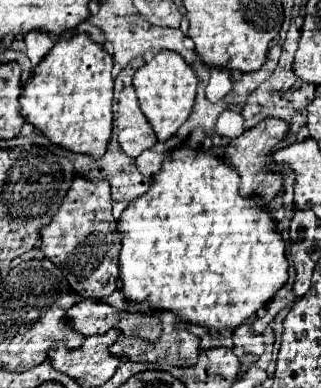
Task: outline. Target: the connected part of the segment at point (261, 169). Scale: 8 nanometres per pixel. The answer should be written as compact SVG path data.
M265 119L259 125L255 125L253 129L247 129L243 135L229 141L229 145L225 147L225 163L229 163L229 167L233 167L239 173L239 177L241 177L239 193L243 197L259 195L265 203L269 203L281 191L283 177L279 173L267 171L267 161L265 159L273 153L275 145L287 135L287 131L289 131L289 125L285 125L283 121Z

